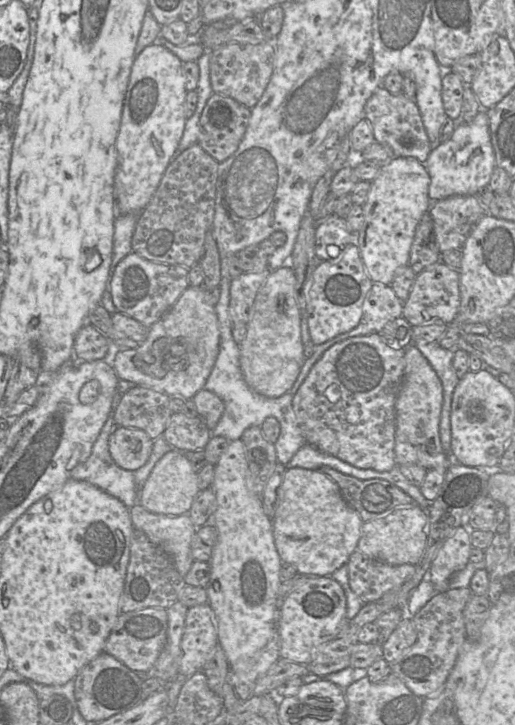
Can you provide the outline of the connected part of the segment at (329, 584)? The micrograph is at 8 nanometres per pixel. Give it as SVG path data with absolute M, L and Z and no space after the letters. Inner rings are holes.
M325 577L308 578L284 599L280 621L280 658L308 665L313 650L335 639L346 621L346 596L341 585Z

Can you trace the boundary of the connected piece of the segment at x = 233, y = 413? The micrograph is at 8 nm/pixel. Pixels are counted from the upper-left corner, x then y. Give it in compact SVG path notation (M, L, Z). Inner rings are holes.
M222 277L219 285L220 298L215 305L220 331L219 353L204 386L205 389L220 397L225 405L225 410L219 422L216 427L210 431L211 437L222 436L229 441L241 439L243 432L248 427L260 427L267 417L272 416L276 418L280 424L280 434L274 443L277 461L286 465L294 454L306 443L292 408L294 395L287 392L277 398L267 398L254 392L245 382L239 362L239 345L235 343L232 337L232 323L229 315L231 280L232 279Z

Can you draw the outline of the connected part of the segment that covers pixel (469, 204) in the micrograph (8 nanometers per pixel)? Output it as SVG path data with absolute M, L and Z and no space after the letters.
M455 195L434 201L429 212L435 244L440 253L462 249L473 227L486 213L474 195Z

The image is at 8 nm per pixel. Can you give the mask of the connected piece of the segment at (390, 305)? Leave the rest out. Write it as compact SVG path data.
M373 283L363 303L363 322L379 333L387 323L402 317L403 306L390 285Z

